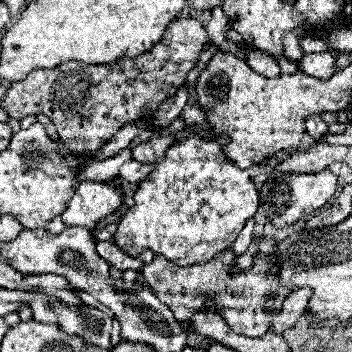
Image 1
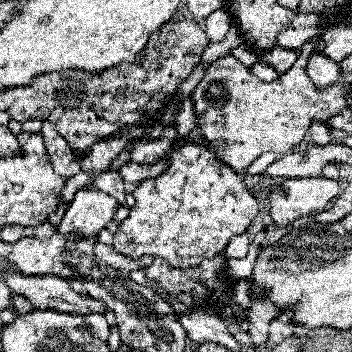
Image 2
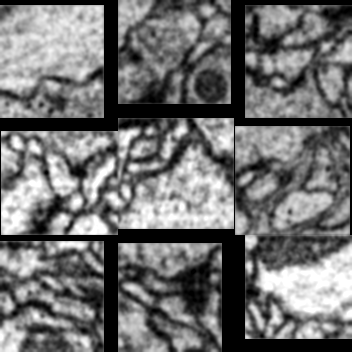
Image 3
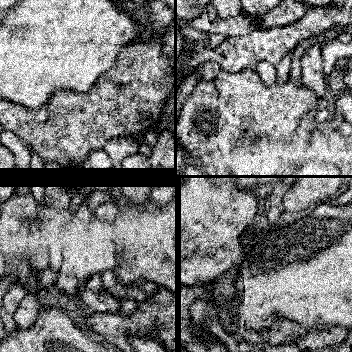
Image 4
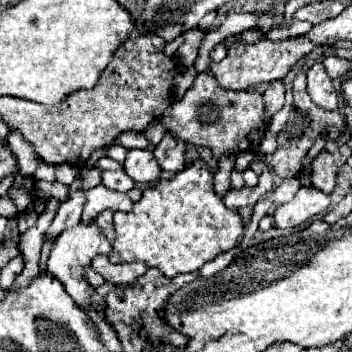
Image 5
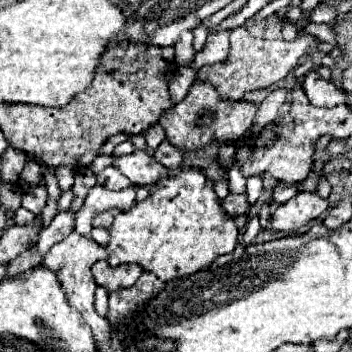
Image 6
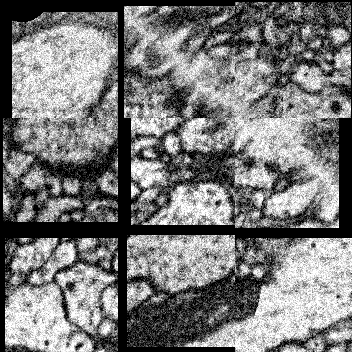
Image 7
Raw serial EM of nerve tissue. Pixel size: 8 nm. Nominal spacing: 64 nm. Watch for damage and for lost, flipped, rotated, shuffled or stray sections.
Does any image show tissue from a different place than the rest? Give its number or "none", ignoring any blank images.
none

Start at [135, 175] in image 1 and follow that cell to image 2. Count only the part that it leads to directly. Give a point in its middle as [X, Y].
[135, 173]

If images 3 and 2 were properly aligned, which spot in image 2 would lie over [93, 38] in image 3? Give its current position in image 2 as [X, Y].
[106, 34]

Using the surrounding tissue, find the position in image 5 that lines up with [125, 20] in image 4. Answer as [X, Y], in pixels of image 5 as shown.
[132, 13]

